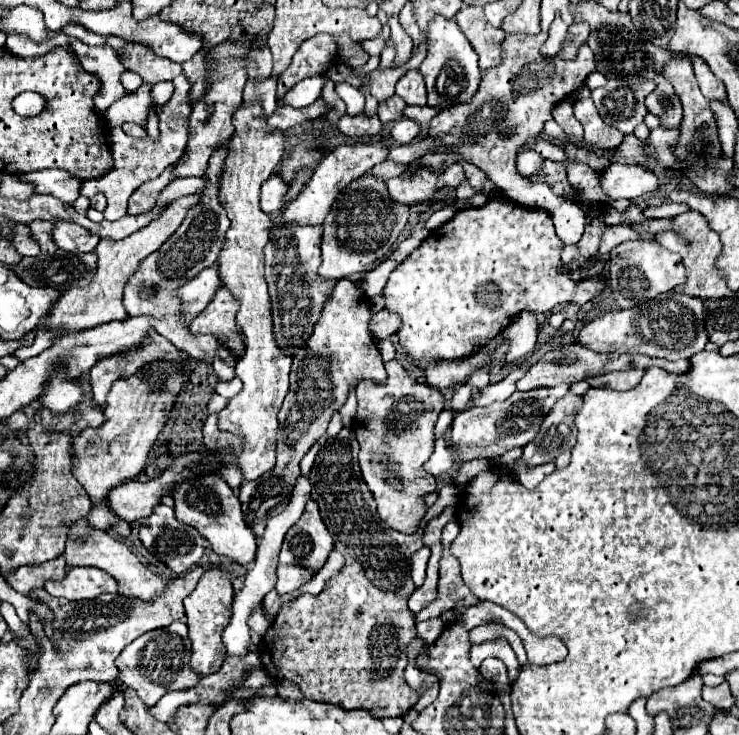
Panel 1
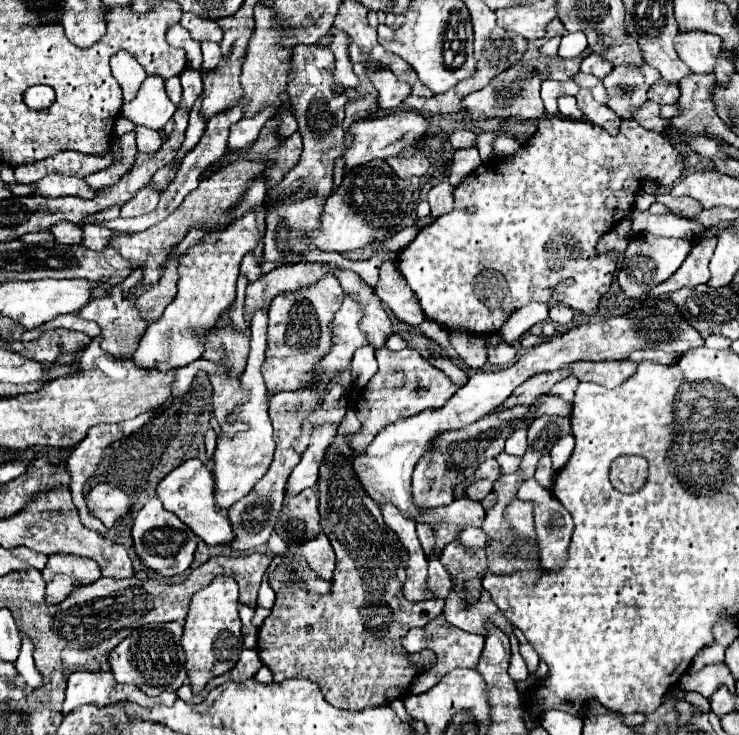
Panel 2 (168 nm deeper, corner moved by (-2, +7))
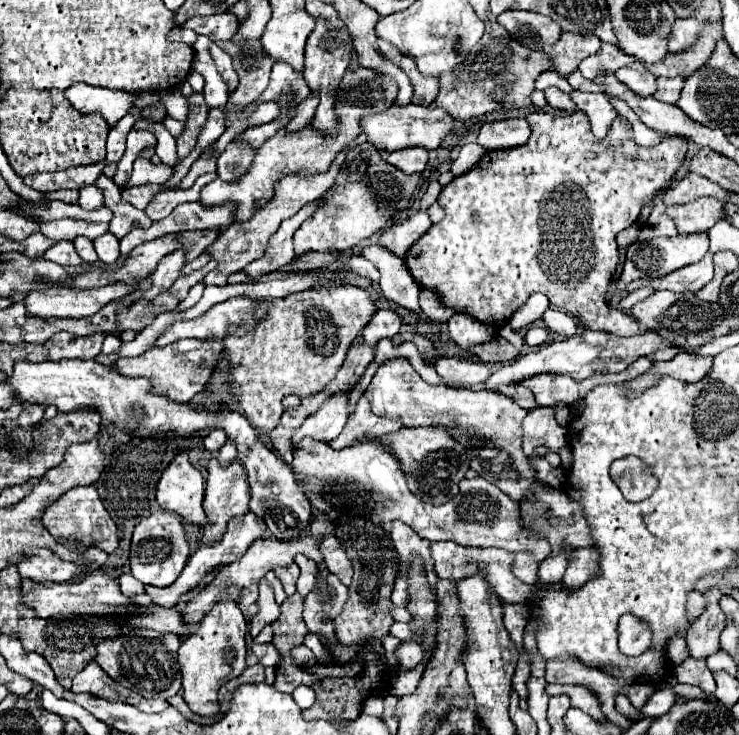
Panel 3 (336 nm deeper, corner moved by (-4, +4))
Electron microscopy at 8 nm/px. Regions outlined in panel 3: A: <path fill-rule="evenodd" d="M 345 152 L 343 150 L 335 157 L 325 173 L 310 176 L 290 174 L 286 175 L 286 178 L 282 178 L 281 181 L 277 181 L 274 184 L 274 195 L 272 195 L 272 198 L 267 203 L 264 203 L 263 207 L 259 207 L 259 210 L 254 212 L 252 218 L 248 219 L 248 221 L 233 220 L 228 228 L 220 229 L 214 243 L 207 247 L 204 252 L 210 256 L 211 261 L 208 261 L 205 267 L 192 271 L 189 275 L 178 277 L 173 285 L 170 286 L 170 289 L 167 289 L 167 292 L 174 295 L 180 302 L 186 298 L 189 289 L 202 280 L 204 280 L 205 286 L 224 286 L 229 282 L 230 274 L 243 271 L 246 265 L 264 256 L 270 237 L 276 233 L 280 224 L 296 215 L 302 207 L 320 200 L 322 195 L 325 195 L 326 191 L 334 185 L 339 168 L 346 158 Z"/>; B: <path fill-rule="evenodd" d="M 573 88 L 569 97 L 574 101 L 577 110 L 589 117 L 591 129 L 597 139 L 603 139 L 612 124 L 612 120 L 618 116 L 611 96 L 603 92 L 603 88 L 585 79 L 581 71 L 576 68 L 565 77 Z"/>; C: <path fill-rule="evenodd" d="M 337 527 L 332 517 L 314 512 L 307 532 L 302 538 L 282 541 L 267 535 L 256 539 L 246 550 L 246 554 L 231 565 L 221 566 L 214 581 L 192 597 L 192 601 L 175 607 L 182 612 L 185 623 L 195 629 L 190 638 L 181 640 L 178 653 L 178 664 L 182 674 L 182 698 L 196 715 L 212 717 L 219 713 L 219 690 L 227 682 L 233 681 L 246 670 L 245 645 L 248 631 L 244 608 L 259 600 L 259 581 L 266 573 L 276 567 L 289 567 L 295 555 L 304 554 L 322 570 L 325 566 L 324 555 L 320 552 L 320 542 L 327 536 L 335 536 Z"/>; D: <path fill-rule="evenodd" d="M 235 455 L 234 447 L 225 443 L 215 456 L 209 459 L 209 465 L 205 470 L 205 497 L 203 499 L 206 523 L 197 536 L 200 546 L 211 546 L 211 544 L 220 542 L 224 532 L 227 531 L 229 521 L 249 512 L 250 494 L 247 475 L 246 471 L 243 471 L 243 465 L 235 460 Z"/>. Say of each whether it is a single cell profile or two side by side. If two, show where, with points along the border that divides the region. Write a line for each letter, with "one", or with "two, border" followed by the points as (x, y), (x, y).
A: two, border (211, 260), (213, 259), (218, 264), (204, 279)
B: two, border (573, 90), (588, 91), (602, 92)
C: two, border (243, 609), (230, 597), (226, 597), (220, 600), (205, 615), (195, 629)
D: two, border (213, 457), (221, 466), (225, 466), (232, 459), (234, 460)

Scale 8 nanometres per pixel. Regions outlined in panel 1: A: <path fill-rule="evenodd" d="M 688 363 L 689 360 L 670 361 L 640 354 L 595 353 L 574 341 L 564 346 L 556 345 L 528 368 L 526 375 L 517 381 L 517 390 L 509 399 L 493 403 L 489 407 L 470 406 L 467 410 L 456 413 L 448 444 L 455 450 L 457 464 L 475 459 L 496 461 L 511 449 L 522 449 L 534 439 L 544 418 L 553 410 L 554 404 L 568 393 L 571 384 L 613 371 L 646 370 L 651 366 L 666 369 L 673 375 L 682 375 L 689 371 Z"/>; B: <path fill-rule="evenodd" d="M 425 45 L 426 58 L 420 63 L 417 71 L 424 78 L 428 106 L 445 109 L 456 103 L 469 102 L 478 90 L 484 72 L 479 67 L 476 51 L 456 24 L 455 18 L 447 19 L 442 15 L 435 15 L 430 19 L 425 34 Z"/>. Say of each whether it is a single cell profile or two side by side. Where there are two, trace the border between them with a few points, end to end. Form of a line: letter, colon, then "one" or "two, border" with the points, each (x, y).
A: two, border (569, 385), (560, 383), (554, 386), (541, 386), (525, 391), (517, 390)
B: one

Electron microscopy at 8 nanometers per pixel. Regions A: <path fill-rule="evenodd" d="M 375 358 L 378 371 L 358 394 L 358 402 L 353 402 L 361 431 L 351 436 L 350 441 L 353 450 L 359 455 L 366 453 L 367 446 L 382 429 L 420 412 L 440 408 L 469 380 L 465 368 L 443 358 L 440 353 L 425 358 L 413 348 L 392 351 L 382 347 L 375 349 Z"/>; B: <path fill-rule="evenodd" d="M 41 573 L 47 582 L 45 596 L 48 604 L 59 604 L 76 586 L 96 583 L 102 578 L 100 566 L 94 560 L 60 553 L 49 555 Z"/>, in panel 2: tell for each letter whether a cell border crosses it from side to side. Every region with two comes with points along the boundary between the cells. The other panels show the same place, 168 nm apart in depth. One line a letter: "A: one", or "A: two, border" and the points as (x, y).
A: two, border (428, 358), (435, 367), (459, 386)
B: two, border (47, 583), (56, 575), (62, 574), (67, 576), (76, 585)

